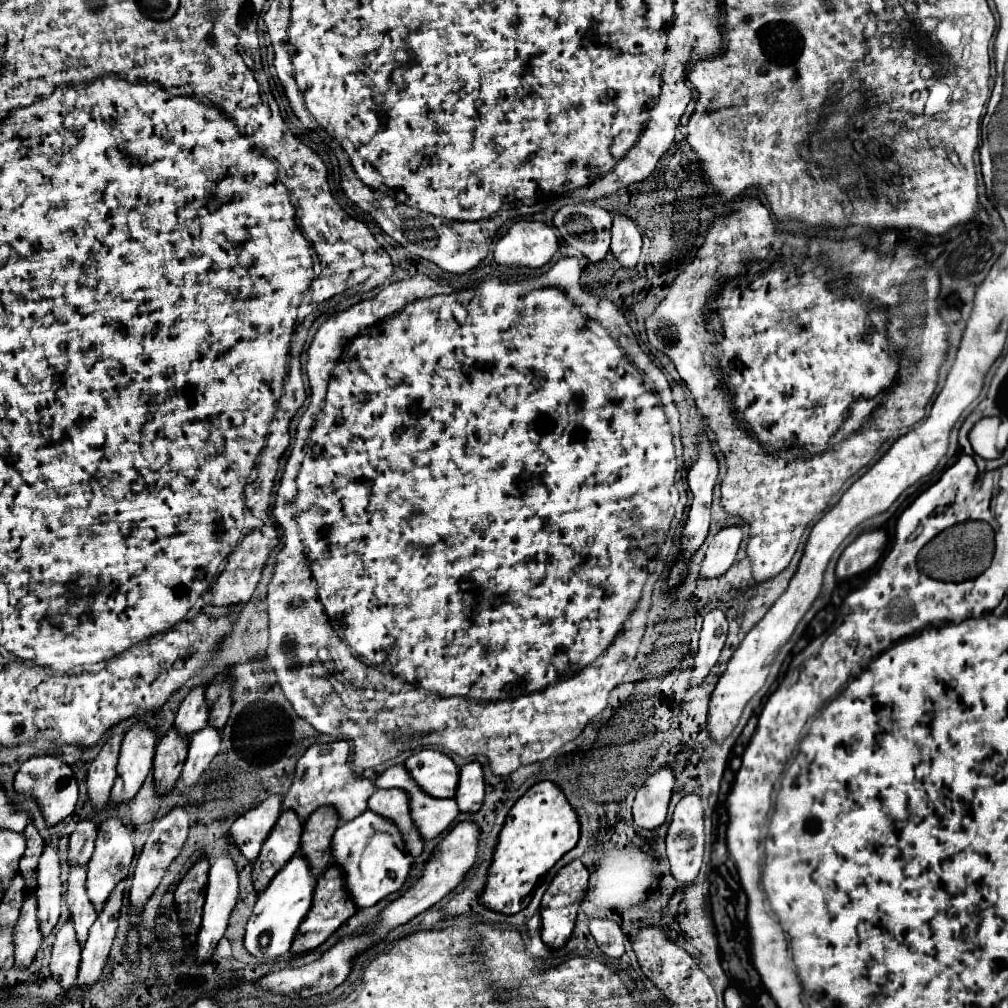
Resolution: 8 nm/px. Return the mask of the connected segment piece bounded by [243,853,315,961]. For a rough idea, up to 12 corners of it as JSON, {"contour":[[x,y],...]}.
{"contour":[[297,853],[259,893],[243,945],[259,961],[291,949],[315,889]]}

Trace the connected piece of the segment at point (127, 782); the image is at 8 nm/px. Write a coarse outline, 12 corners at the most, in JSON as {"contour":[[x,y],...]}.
{"contour":[[133,725],[123,737],[111,803],[141,789],[155,757],[155,733]]}

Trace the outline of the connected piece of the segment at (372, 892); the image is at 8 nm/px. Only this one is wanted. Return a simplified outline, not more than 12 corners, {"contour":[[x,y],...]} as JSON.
{"contour":[[365,811],[333,835],[355,907],[405,883],[413,857],[389,819]]}

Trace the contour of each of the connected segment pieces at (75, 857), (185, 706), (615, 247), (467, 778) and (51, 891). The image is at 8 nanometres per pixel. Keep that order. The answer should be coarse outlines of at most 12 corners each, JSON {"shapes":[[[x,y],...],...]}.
{"shapes":[[[79,821],[69,837],[69,865],[87,865],[97,827]],[[193,687],[177,711],[175,729],[191,739],[207,725],[205,687]],[[613,215],[611,253],[633,269],[641,253],[635,221]],[[467,763],[459,771],[459,811],[477,813],[483,803],[483,769]],[[47,845],[37,867],[37,921],[43,937],[59,919],[59,853]]]}

